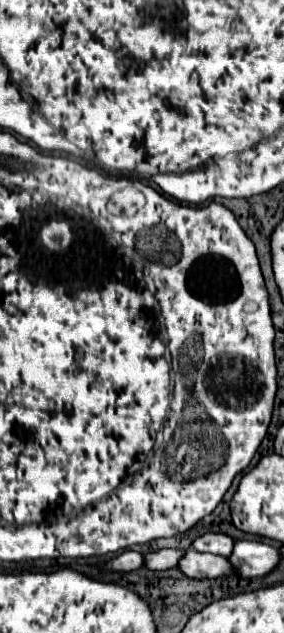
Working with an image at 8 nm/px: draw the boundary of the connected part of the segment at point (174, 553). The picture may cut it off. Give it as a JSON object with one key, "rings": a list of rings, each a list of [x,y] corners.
{"rings":[[[157,550],[145,554],[145,568],[147,570],[169,570],[177,566],[179,556],[183,550]]]}

